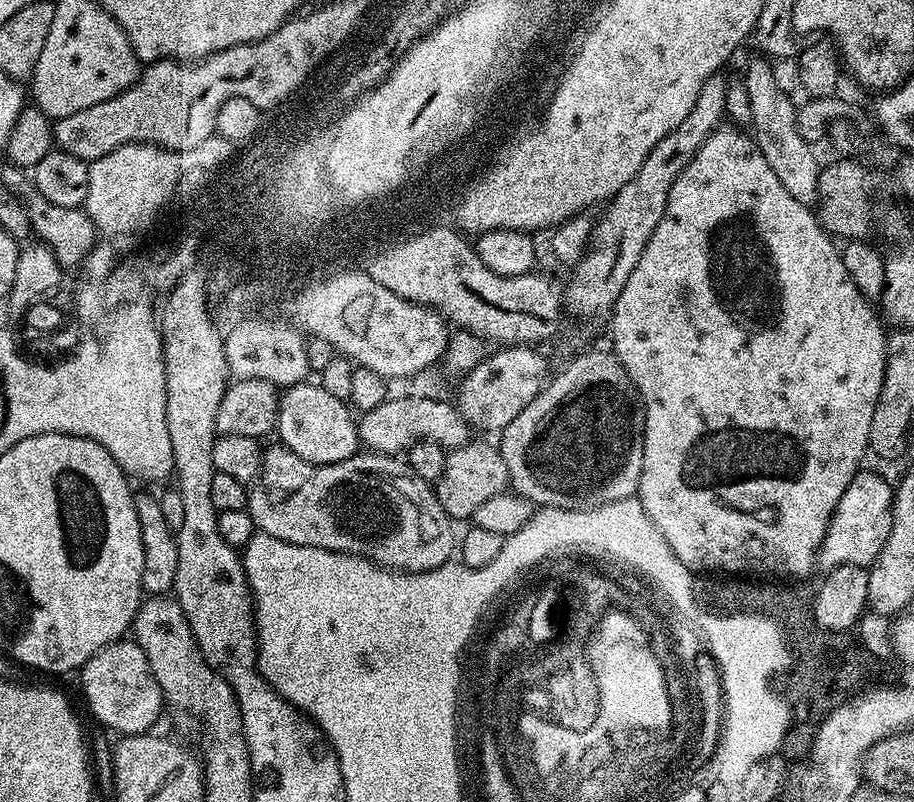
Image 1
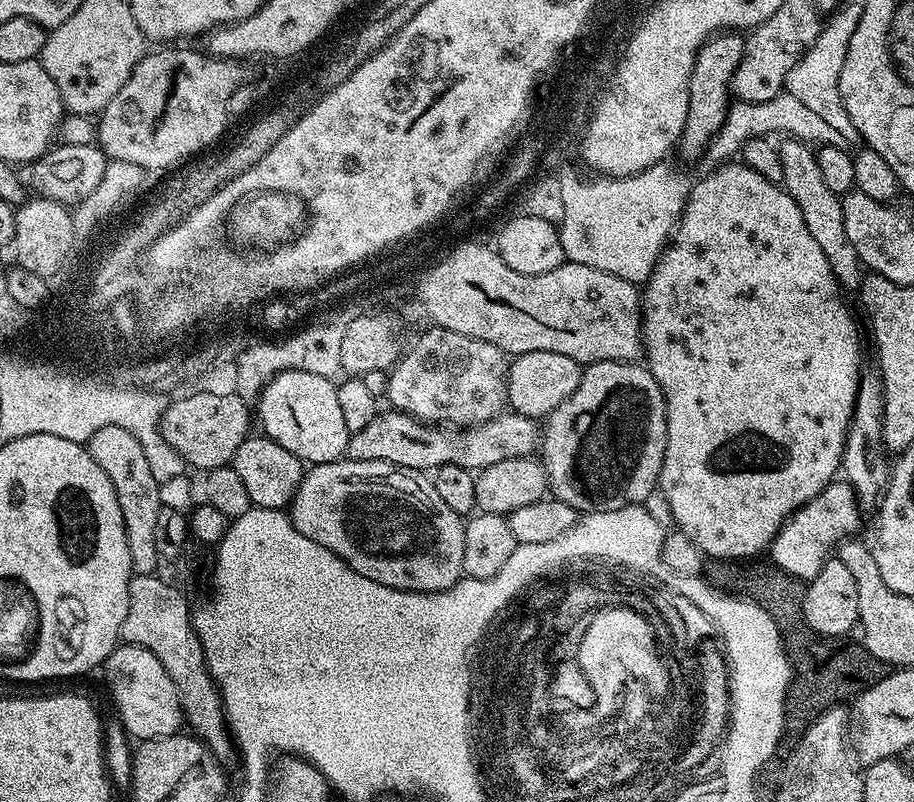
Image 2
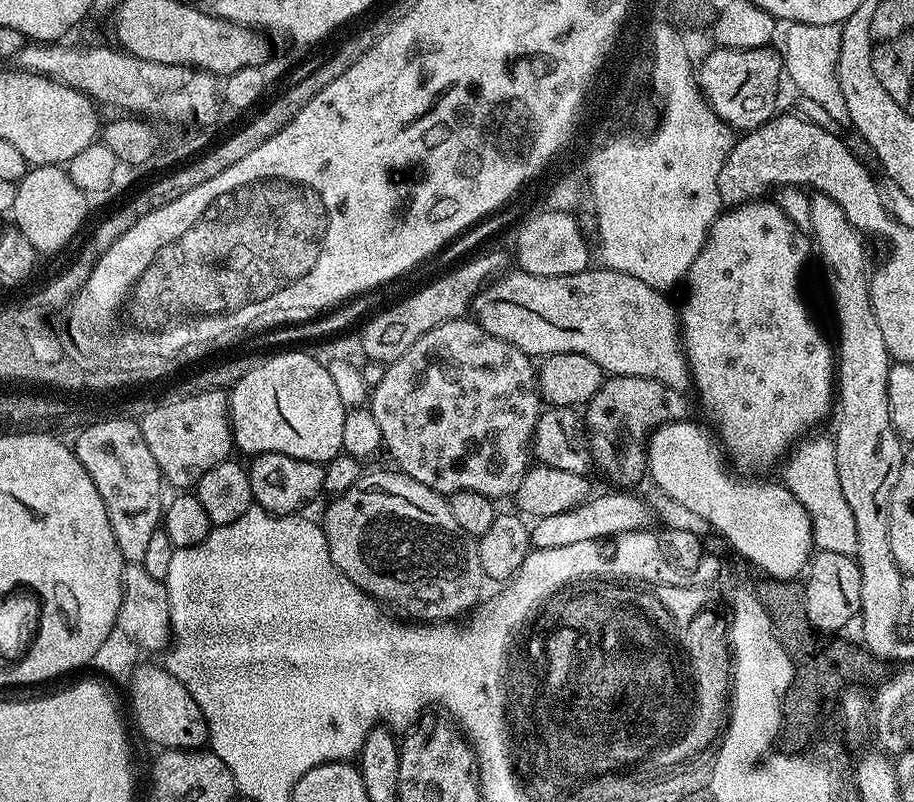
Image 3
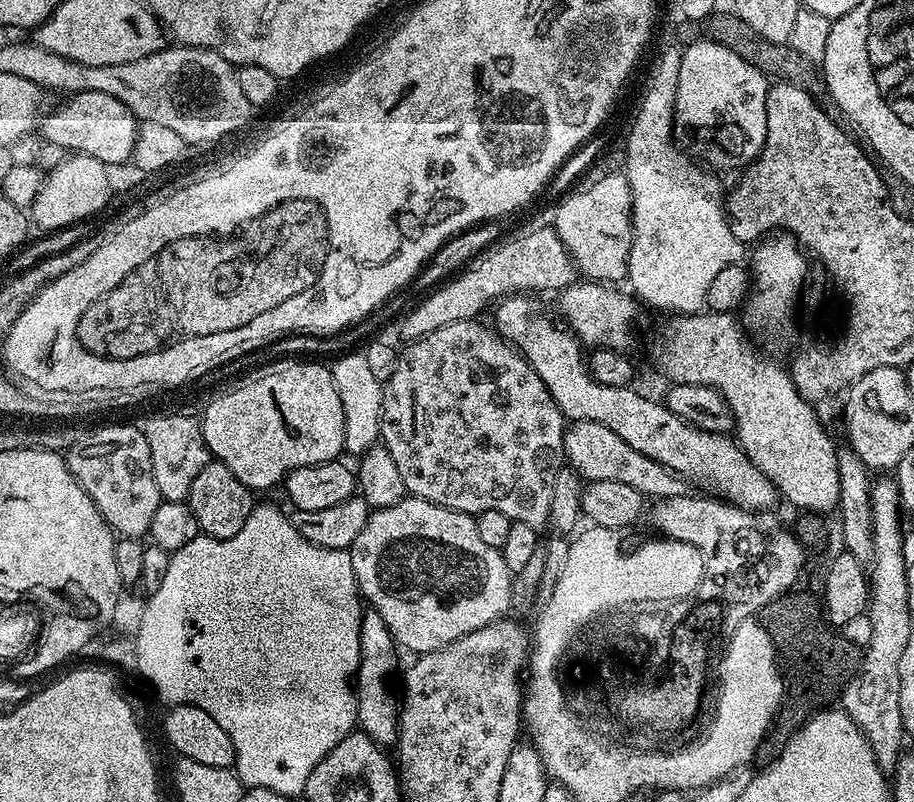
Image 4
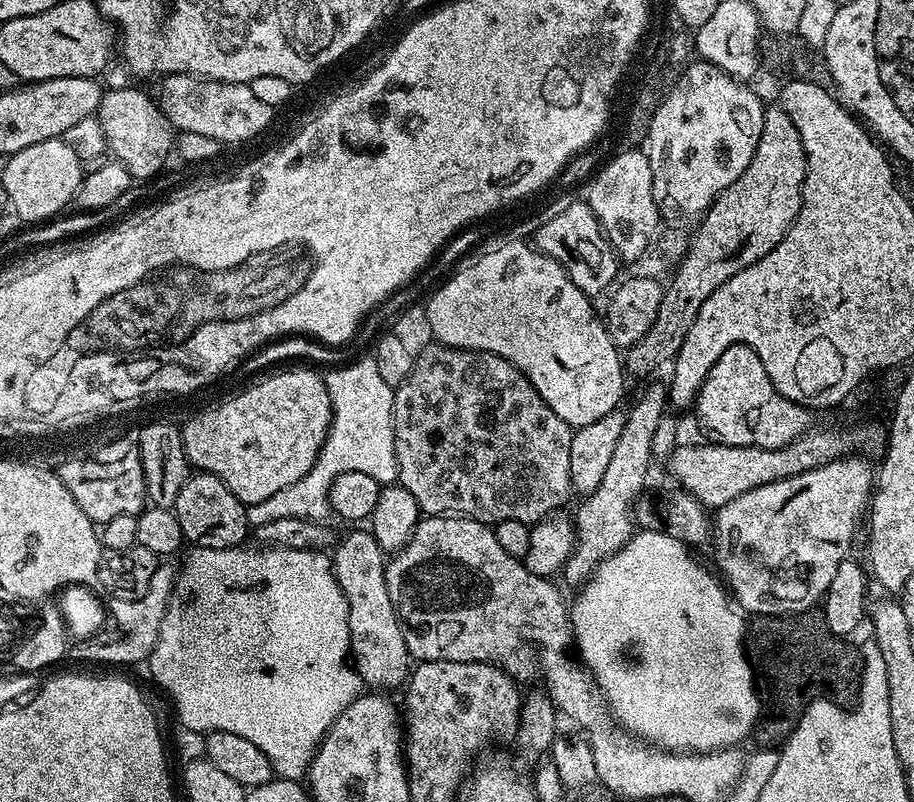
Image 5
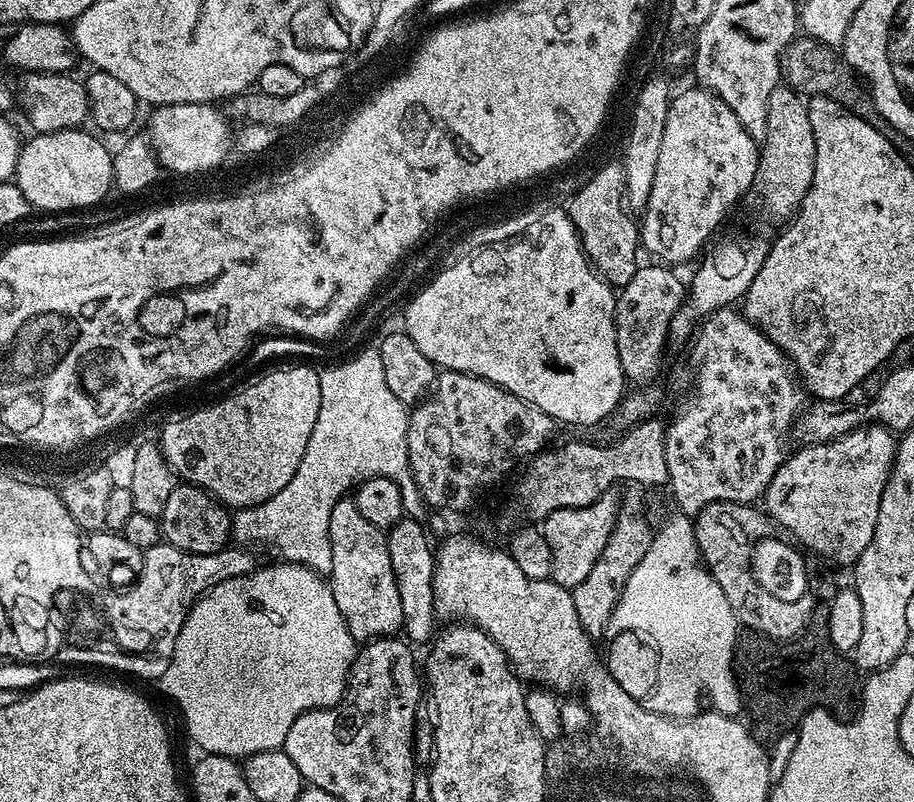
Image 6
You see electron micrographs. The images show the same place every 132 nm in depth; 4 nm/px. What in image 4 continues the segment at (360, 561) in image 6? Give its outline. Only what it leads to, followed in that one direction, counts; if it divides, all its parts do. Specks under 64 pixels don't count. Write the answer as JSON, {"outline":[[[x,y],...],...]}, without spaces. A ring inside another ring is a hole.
{"outline":[[[368,610],[360,617],[360,650],[358,663],[354,668],[354,695],[356,697],[356,722],[359,731],[381,746],[395,745],[400,738],[400,701],[398,695],[398,672],[396,676],[396,652],[398,645],[396,639],[390,634],[386,622],[382,620],[382,614]]]}

